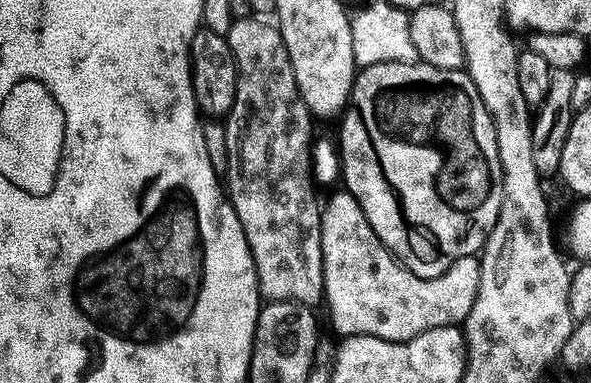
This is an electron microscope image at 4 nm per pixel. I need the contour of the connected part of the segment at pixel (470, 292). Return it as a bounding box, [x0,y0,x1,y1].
[321,192,481,342]

